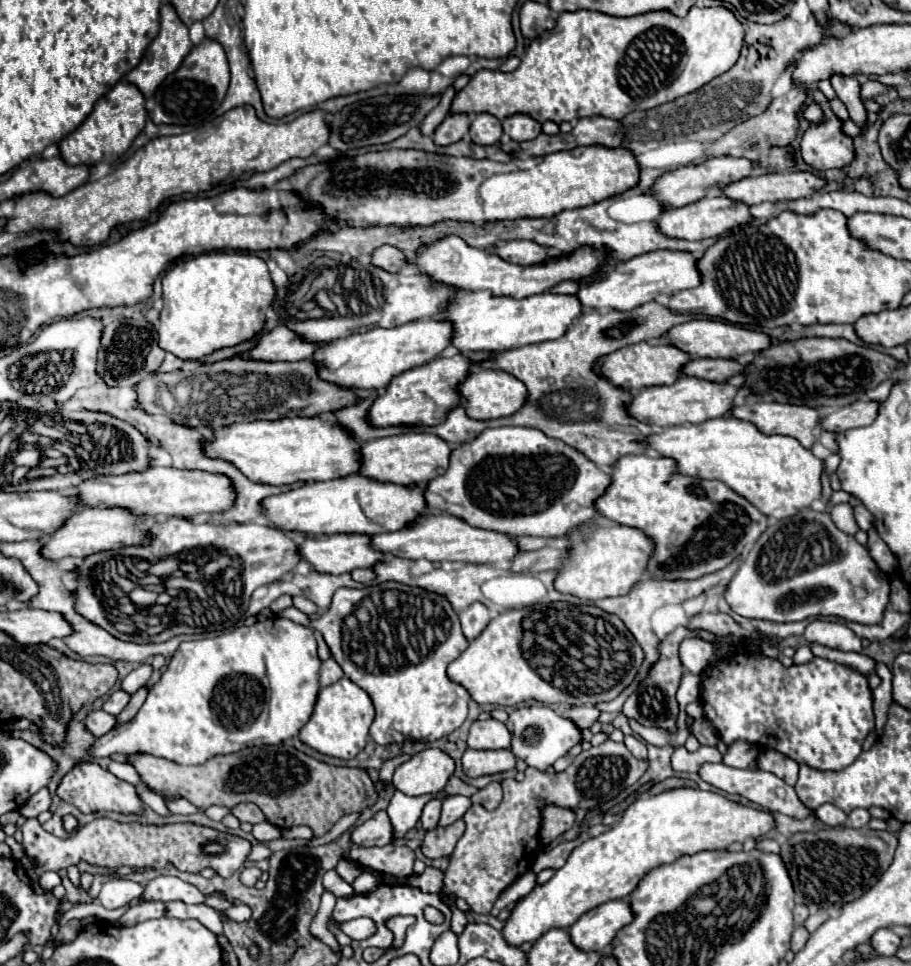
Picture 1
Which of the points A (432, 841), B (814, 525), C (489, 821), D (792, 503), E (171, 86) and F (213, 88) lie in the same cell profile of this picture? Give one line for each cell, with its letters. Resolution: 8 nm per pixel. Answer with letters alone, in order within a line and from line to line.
A
B
C
D
E F

